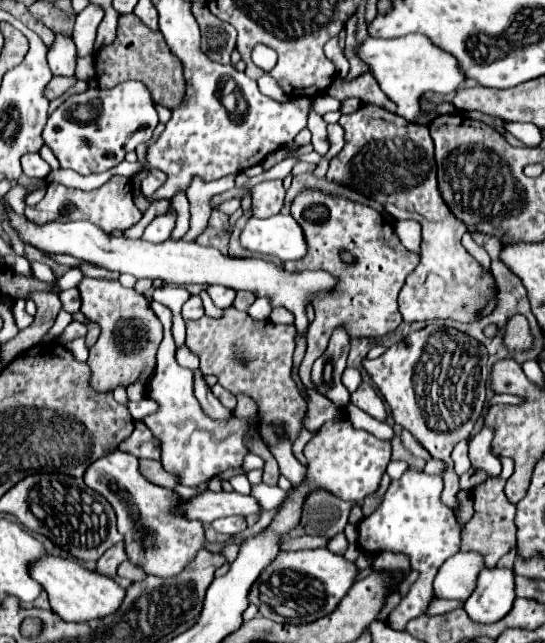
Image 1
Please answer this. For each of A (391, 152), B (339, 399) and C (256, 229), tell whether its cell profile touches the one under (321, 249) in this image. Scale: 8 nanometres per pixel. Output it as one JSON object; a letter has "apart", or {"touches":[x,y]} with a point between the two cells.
{"A":{"touches":[403,286]},"B":{"touches":[323,353]},"C":{"touches":[304,236]}}

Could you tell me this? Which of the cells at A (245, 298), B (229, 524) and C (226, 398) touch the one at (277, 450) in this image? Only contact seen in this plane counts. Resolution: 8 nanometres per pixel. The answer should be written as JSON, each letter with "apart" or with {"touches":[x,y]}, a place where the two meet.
{"A":{"touches":[237,309]},"B":"apart","C":{"touches":[225,388]}}

